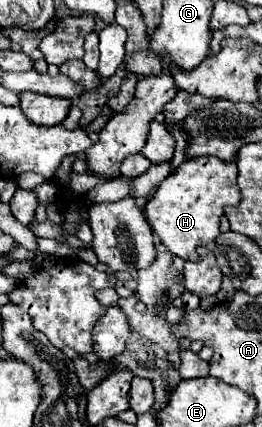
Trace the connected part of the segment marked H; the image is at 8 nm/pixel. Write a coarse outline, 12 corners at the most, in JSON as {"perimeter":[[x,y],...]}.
{"perimeter":[[184,161],[144,207],[166,249],[198,261],[240,203],[238,167]]}

